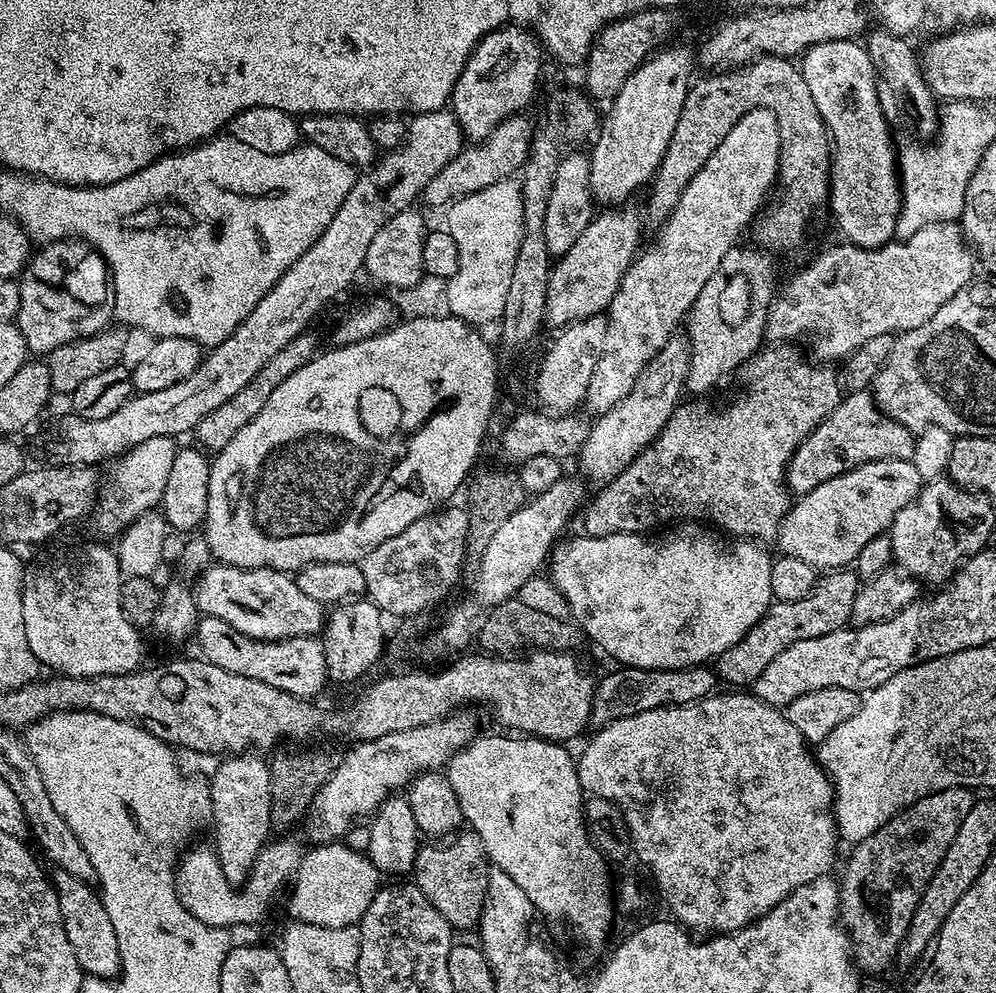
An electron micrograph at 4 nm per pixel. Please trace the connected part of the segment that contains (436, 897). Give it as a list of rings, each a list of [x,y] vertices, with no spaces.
[[[464,830],[459,834],[449,835],[443,842],[421,843],[416,851],[414,883],[432,903],[434,910],[438,910],[438,914],[442,914],[442,918],[446,918],[453,929],[475,929],[480,922],[480,913],[484,910],[489,867],[490,861],[482,838],[471,830]]]

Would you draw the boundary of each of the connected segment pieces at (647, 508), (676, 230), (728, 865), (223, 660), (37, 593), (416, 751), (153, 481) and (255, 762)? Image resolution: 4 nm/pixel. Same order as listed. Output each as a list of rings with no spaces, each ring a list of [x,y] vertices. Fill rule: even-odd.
[[[768,347],[743,365],[748,389],[741,400],[732,400],[725,408],[716,408],[713,412],[704,404],[684,402],[677,407],[655,440],[626,466],[626,470],[607,481],[592,501],[587,501],[582,512],[583,531],[587,535],[644,534],[656,530],[652,528],[667,520],[676,520],[672,522],[707,522],[732,538],[768,542],[764,540],[775,541],[779,537],[780,523],[790,507],[786,483],[788,463],[803,440],[840,404],[842,380],[837,369],[836,372],[832,369],[835,367],[800,360],[799,354],[792,349],[795,347]]]
[[[768,108],[750,110],[722,138],[718,150],[706,158],[702,170],[690,178],[690,182],[682,190],[682,198],[678,198],[678,206],[669,214],[668,219],[659,225],[660,233],[656,241],[645,247],[626,270],[622,282],[618,286],[618,294],[610,302],[606,313],[606,342],[602,345],[602,354],[598,358],[598,366],[594,366],[594,374],[590,378],[590,386],[586,390],[584,404],[592,414],[609,412],[619,400],[626,398],[630,390],[634,390],[634,382],[638,382],[638,374],[659,354],[669,340],[677,335],[676,327],[683,325],[691,309],[692,303],[709,281],[710,276],[718,270],[718,266],[726,252],[737,247],[740,231],[751,225],[761,211],[760,203],[768,191],[773,191],[780,170],[780,131],[774,114]]]
[[[744,690],[724,691],[728,692],[721,691],[693,704],[674,704],[671,708],[646,710],[603,725],[599,729],[600,733],[585,746],[584,753],[578,756],[576,765],[576,773],[585,793],[610,799],[620,808],[632,839],[635,859],[640,859],[652,871],[656,886],[664,895],[664,904],[672,911],[669,912],[671,919],[692,934],[736,932],[760,917],[767,916],[770,909],[778,906],[778,902],[785,900],[794,890],[798,890],[798,886],[814,882],[819,876],[829,875],[833,871],[831,868],[836,860],[838,845],[836,818],[832,815],[832,780],[820,767],[819,760],[802,734],[794,730],[781,709],[770,707],[755,694]]]
[[[199,617],[194,641],[200,647],[199,655],[230,674],[242,674],[246,678],[258,678],[266,686],[274,686],[286,694],[294,694],[302,700],[312,700],[329,683],[323,639],[314,636],[286,638],[285,640],[255,640],[238,634],[234,626],[222,622],[222,618]]]
[[[88,544],[79,552],[60,552],[54,560],[48,560],[33,569],[30,568],[23,578],[23,594],[22,594],[22,620],[26,631],[26,642],[30,645],[31,653],[39,663],[52,671],[53,673],[70,676],[70,677],[100,677],[113,676],[114,674],[130,673],[137,671],[144,660],[146,648],[141,631],[135,624],[129,622],[125,612],[122,610],[121,604],[121,586],[124,581],[124,575],[119,568],[119,560],[116,556],[115,549],[112,549],[102,544]]]
[[[457,710],[450,716],[430,722],[426,726],[414,726],[414,730],[398,730],[398,734],[386,734],[382,738],[353,743],[347,753],[341,755],[340,764],[330,774],[328,781],[316,792],[311,811],[325,832],[325,837],[340,838],[363,816],[371,817],[390,794],[407,789],[421,772],[443,769],[452,757],[467,748],[478,735],[476,720],[471,711]]]
[[[171,436],[146,438],[146,442],[134,446],[119,459],[117,464],[120,465],[113,470],[109,480],[107,477],[94,509],[96,524],[106,535],[119,537],[128,525],[159,505],[162,490],[166,490],[166,477],[170,474],[170,465],[174,462],[177,451],[177,441]]]
[[[232,754],[221,759],[224,761],[217,766],[216,773],[213,774],[212,780],[210,779],[208,784],[208,793],[212,803],[210,821],[212,820],[212,828],[216,831],[214,851],[222,866],[222,874],[226,878],[226,882],[230,882],[233,886],[239,886],[248,881],[258,854],[264,849],[264,845],[269,843],[268,831],[273,831],[274,828],[272,823],[272,795],[270,794],[272,775],[268,769],[269,761],[263,760],[260,756],[263,755]]]

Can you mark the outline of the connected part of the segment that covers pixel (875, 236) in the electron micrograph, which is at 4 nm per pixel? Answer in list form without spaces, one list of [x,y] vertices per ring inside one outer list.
[[[831,40],[815,44],[813,48],[808,49],[799,61],[798,67],[801,74],[806,78],[806,86],[810,86],[810,98],[814,98],[814,106],[818,106],[818,114],[822,114],[824,125],[828,128],[830,143],[834,149],[834,159],[832,162],[832,171],[830,173],[830,183],[828,185],[827,207],[832,207],[832,216],[836,219],[836,224],[840,227],[840,232],[847,243],[858,246],[859,248],[880,248],[889,243],[896,236],[896,223],[900,217],[900,201],[902,199],[902,183],[897,163],[897,145],[892,145],[892,132],[888,129],[888,120],[884,117],[884,108],[880,105],[880,92],[876,89],[878,85],[878,73],[874,62],[870,58],[867,47],[856,40]]]

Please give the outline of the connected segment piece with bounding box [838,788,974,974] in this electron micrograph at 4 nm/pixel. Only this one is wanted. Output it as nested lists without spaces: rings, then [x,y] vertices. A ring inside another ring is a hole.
[[[969,789],[938,790],[926,798],[918,798],[918,802],[890,818],[886,826],[874,830],[870,838],[858,842],[851,849],[848,865],[844,868],[844,877],[839,877],[838,880],[840,919],[848,933],[853,961],[861,973],[880,972],[894,960],[933,870],[942,862],[946,850],[950,850],[950,842],[954,842],[954,834],[958,834],[958,826],[962,826],[966,814],[970,814],[973,803],[974,796]]]

